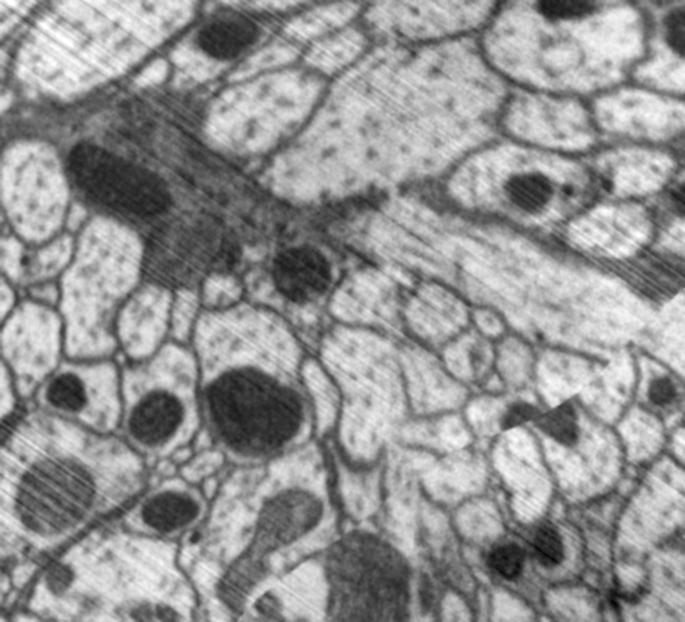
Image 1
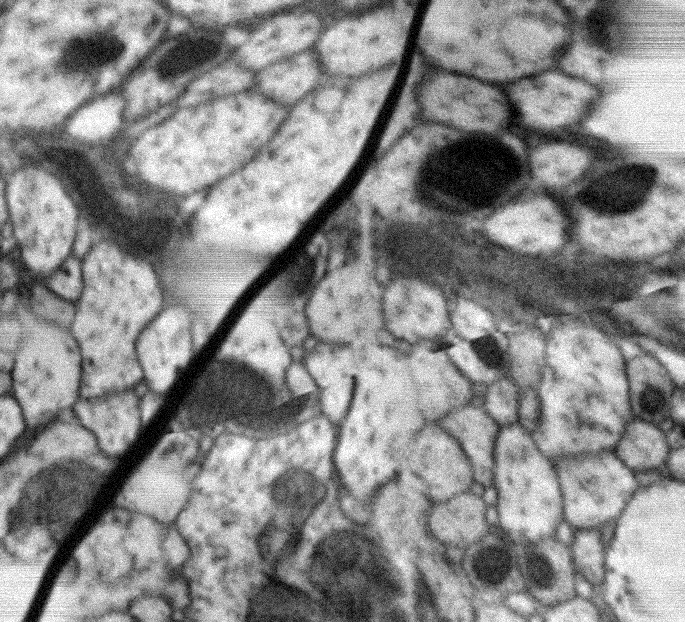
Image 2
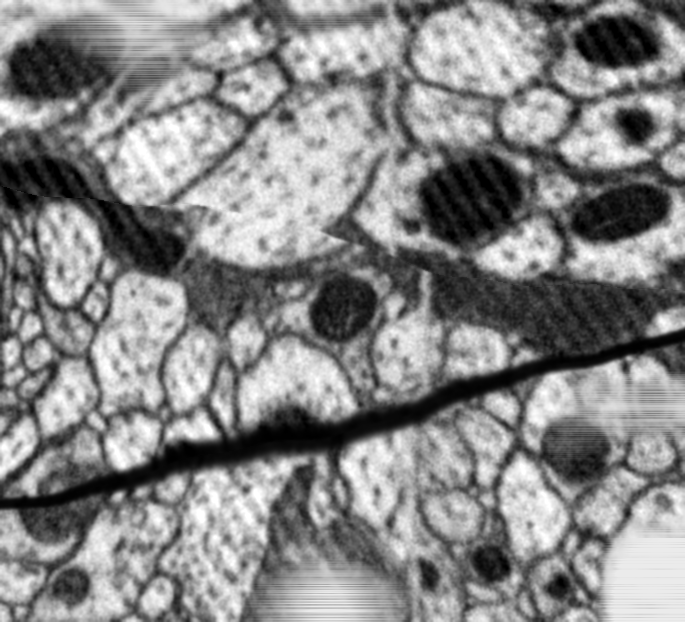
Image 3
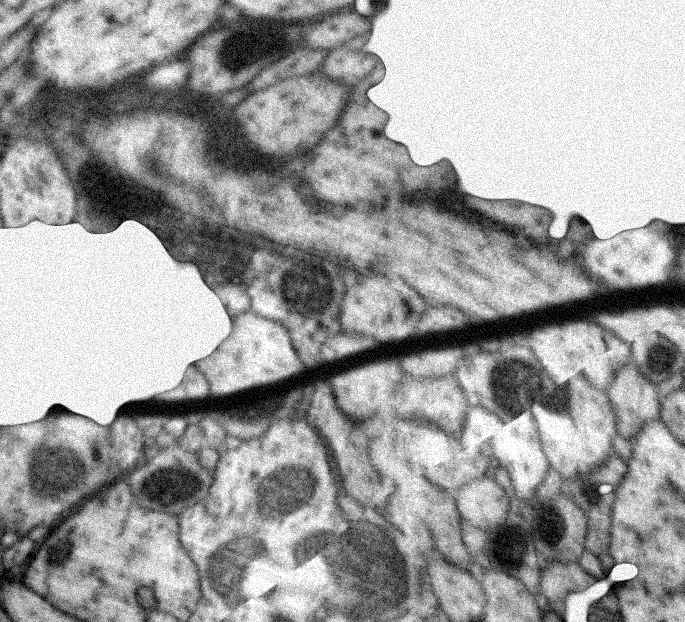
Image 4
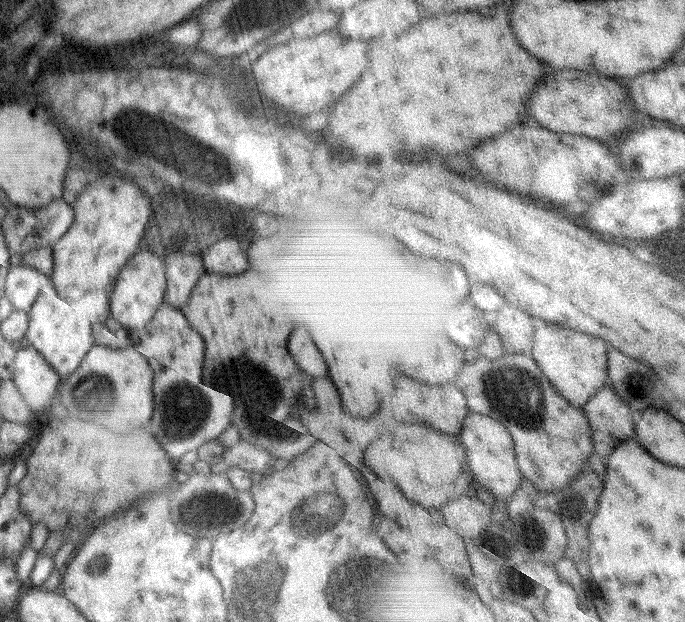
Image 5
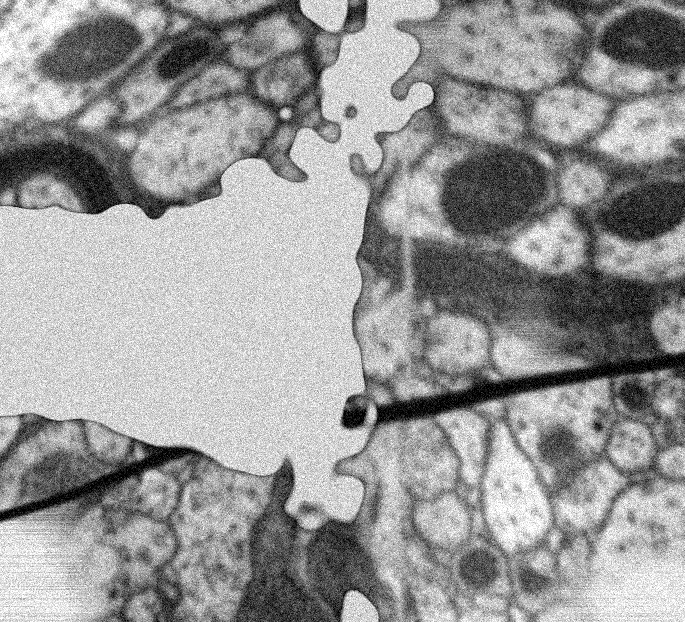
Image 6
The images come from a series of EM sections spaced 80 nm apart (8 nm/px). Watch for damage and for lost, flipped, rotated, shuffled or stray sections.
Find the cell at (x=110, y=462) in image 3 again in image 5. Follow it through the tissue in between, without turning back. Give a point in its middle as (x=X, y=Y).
(x=114, y=387)

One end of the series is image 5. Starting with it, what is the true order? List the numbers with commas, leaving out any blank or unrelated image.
5, 4, 1, 2, 6, 3

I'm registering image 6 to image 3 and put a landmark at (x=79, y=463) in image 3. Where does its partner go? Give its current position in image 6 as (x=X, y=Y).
(x=61, y=454)

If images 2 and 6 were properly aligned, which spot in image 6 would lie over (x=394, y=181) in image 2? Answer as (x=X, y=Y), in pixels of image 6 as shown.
(x=433, y=198)

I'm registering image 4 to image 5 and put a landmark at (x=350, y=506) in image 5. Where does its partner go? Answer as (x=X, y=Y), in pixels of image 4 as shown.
(x=319, y=483)

